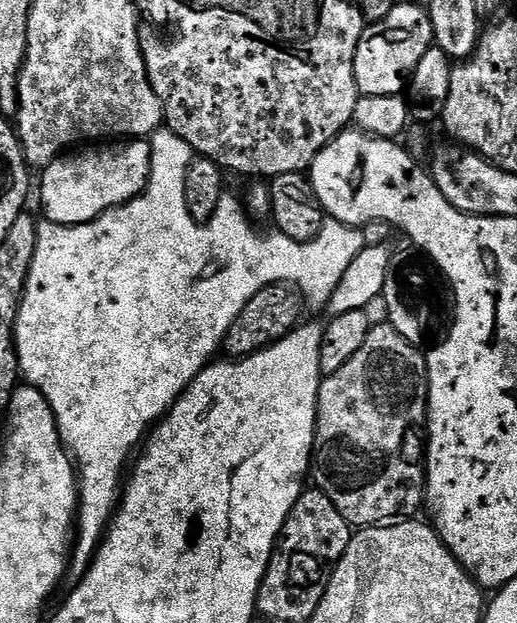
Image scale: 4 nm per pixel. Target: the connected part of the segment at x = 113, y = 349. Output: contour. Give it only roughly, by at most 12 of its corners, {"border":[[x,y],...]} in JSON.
{"border":[[191,147],[139,197],[39,222],[20,377],[78,470],[87,573],[130,458],[291,283],[327,306],[364,250],[196,221]]}

